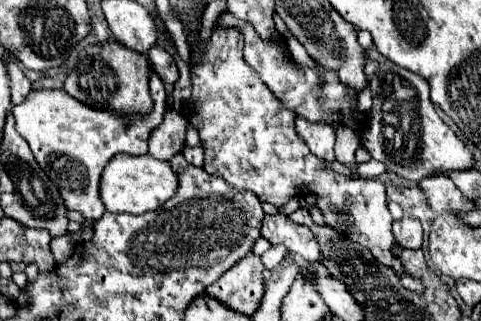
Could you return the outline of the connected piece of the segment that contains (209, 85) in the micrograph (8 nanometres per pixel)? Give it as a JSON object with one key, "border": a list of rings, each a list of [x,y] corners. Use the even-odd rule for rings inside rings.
{"border":[[[215,23],[211,27],[211,37],[205,45],[205,51],[201,53],[201,59],[195,63],[191,57],[189,69],[191,69],[191,97],[183,103],[183,109],[185,109],[183,115],[197,129],[197,133],[201,137],[201,145],[205,151],[203,169],[209,175],[219,175],[237,189],[249,189],[261,201],[273,203],[277,207],[287,203],[291,197],[299,197],[299,195],[307,195],[307,193],[317,195],[317,199],[319,199],[317,207],[323,213],[327,225],[335,227],[335,231],[339,231],[341,235],[347,235],[351,241],[359,243],[361,247],[367,247],[381,265],[391,267],[401,277],[405,289],[423,295],[423,283],[419,283],[419,279],[409,275],[393,253],[397,243],[395,243],[395,237],[391,231],[393,217],[387,209],[385,185],[377,179],[361,179],[361,177],[353,179],[353,177],[345,177],[345,175],[325,169],[325,161],[319,159],[317,155],[313,155],[305,147],[305,143],[299,139],[299,135],[295,131],[297,115],[291,109],[285,109],[283,103],[259,79],[257,71],[245,63],[241,31],[237,31],[235,27],[219,27],[219,23]]]}

